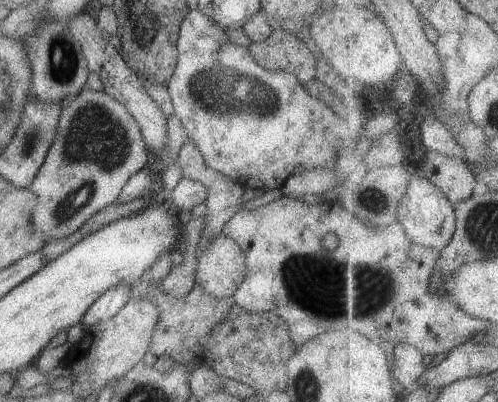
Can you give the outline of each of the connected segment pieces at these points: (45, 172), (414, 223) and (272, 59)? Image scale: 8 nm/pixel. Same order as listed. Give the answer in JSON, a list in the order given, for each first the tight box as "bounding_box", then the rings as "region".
[{"bounding_box":[27,88,152,245],"region":[[[83,88],[75,97],[66,97],[62,102],[55,137],[37,175],[27,186],[36,198],[30,211],[30,224],[34,234],[43,240],[43,245],[73,234],[95,212],[113,203],[127,180],[152,160],[131,114],[110,95]]]},{"bounding_box":[399,165,457,251],"region":[[[412,165],[412,173],[414,175],[409,182],[408,193],[401,201],[399,221],[413,242],[442,251],[453,240],[457,222],[456,212],[443,190],[433,184],[418,166]]]},{"bounding_box":[246,25,319,85],"region":[[[285,25],[273,28],[268,38],[249,44],[246,50],[253,61],[267,71],[293,74],[301,85],[319,77],[319,64],[315,62],[305,44],[299,42],[293,34],[287,34],[285,28]]]}]

